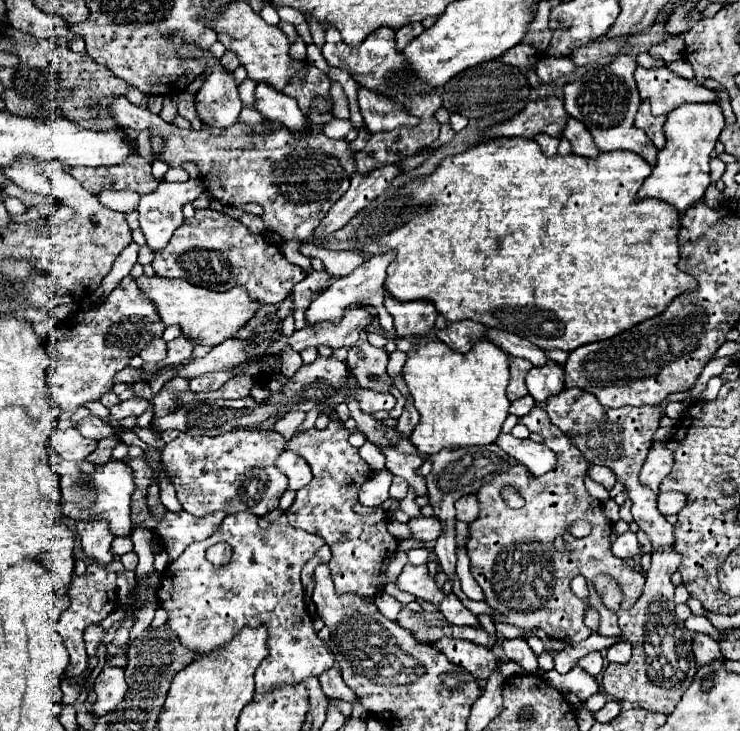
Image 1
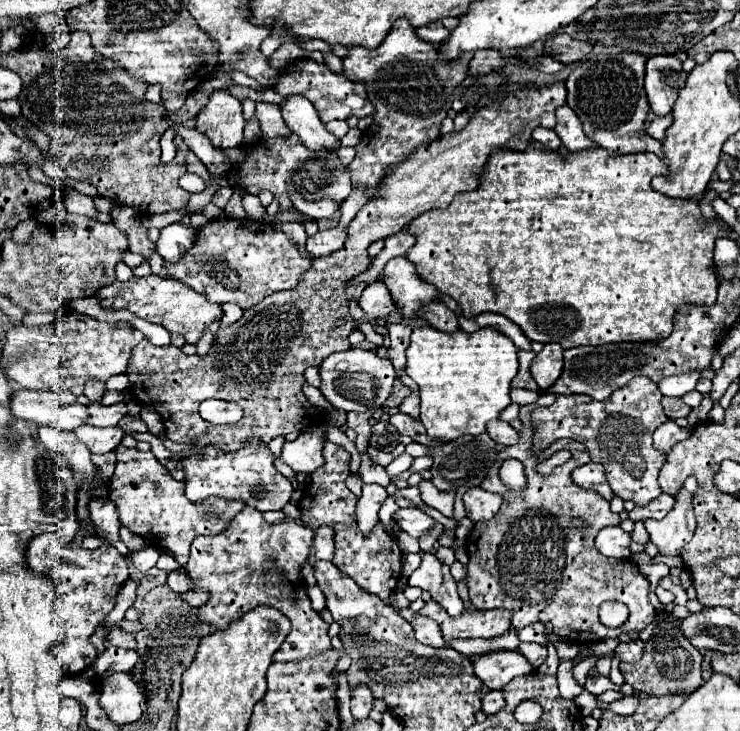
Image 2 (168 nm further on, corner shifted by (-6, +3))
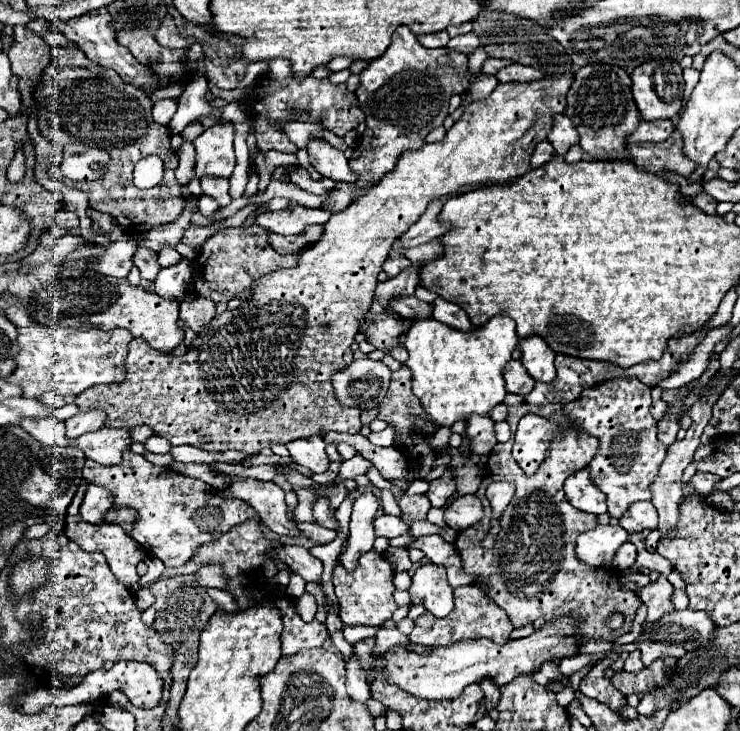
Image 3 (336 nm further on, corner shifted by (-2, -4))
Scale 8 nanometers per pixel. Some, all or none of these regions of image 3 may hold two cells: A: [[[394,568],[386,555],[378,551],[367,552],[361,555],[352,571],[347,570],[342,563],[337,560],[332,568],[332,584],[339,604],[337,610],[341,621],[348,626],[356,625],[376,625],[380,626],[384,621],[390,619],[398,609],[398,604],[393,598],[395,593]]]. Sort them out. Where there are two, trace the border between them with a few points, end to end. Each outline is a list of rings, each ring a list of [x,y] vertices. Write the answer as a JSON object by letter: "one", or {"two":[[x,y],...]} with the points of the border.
{"A":"one"}

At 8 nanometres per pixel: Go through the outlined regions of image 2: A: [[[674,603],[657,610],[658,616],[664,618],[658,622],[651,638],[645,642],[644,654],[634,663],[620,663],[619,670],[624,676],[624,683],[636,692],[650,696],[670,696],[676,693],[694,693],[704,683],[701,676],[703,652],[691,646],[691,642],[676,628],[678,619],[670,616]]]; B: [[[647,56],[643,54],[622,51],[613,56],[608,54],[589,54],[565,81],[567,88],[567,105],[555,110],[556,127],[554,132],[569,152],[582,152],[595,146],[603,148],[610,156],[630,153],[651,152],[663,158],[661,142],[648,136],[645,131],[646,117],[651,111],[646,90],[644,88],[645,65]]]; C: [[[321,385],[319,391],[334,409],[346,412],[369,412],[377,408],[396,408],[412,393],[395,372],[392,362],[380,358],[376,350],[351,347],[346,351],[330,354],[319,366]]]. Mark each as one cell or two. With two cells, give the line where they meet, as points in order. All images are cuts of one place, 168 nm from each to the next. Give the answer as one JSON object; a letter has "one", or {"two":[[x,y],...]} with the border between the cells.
{"A":"one","B":{"two":[[567,104],[577,116],[585,135],[596,145]]},"C":{"two":[[397,378],[392,382],[389,394],[381,404],[382,406]]}}

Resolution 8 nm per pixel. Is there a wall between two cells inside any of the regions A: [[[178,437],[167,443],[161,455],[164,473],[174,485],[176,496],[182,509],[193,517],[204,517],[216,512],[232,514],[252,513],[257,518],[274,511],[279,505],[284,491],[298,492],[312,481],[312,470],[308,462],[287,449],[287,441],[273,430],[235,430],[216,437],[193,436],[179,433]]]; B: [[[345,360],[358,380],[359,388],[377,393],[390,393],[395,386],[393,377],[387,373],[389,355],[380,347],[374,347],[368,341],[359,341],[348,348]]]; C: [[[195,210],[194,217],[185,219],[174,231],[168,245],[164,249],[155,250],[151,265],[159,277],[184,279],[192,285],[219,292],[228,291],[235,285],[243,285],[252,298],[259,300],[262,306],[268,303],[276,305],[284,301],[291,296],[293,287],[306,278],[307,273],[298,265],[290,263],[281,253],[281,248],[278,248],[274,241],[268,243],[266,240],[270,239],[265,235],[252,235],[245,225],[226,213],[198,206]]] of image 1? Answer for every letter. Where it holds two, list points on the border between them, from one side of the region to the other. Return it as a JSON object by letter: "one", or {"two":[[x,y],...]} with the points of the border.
{"A":{"two":[[286,449],[277,457],[275,464],[287,478],[287,488]]},"B":"one","C":"one"}

